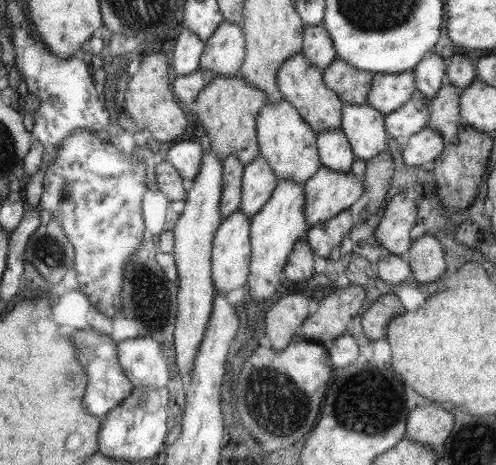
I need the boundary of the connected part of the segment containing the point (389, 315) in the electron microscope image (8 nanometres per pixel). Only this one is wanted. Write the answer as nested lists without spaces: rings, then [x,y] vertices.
[[[396,294],[379,296],[359,317],[364,335],[371,341],[384,338],[389,321],[405,311]]]

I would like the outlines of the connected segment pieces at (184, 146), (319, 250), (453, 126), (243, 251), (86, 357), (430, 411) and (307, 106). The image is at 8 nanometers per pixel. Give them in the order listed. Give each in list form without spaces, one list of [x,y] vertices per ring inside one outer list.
[[[179,140],[179,144],[169,148],[165,160],[175,168],[186,185],[190,185],[197,176],[202,156],[203,148],[197,141]]]
[[[347,209],[339,212],[337,217],[327,220],[327,223],[309,226],[304,238],[315,252],[315,256],[327,258],[331,248],[339,246],[339,242],[343,241],[343,236],[349,232],[349,228],[351,228],[351,216]]]
[[[445,81],[437,94],[429,101],[429,122],[426,128],[440,133],[444,143],[457,142],[457,126],[459,126],[459,94],[463,88],[455,88]]]
[[[236,210],[233,215],[222,219],[221,226],[215,232],[211,251],[211,280],[214,281],[216,294],[227,294],[230,290],[241,288],[245,284],[245,278],[249,275],[251,242],[250,222],[241,212]]]
[[[79,330],[71,334],[71,340],[75,340],[75,357],[87,377],[86,392],[83,392],[82,398],[83,411],[101,419],[131,394],[133,385],[119,364],[117,346],[109,336]]]
[[[437,404],[427,408],[415,408],[407,414],[407,435],[411,442],[422,444],[439,444],[443,442],[453,426],[453,415],[447,409],[441,410]]]
[[[301,51],[283,62],[277,72],[278,90],[283,100],[287,100],[299,112],[299,116],[311,126],[316,135],[329,128],[340,128],[342,120],[342,101],[323,84],[322,76],[323,71],[311,66]]]

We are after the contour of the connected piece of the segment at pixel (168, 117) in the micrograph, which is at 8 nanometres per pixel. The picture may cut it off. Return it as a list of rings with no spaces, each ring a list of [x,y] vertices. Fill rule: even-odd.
[[[149,54],[139,61],[139,68],[131,75],[125,90],[125,111],[139,128],[150,132],[157,142],[171,142],[185,130],[187,117],[179,108],[181,103],[176,100],[169,84],[167,72],[170,65],[163,54]]]

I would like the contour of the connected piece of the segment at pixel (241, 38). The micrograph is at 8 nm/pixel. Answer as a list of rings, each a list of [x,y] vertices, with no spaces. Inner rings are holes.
[[[223,21],[218,28],[215,28],[212,36],[204,42],[203,52],[199,57],[200,69],[209,70],[209,72],[213,72],[214,76],[231,78],[231,76],[238,74],[245,56],[246,37],[243,30],[237,24]]]

